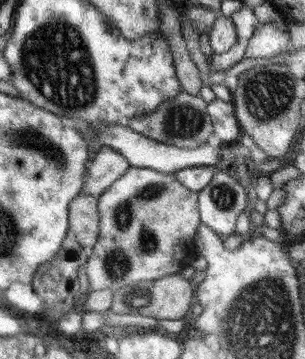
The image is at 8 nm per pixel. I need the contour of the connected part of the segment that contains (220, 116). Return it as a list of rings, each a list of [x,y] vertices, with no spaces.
[[[216,98],[211,101],[209,112],[211,119],[214,121],[215,135],[225,146],[235,144],[243,131],[240,129],[238,119],[235,117],[232,103]]]

